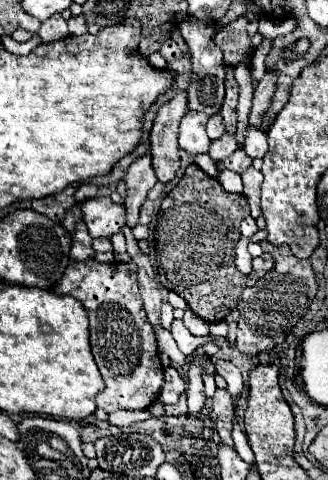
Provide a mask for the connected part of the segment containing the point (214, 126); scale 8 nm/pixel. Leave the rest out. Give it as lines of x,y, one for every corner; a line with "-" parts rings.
221,114
211,116
209,122
207,122
207,134
209,134
209,138
211,138
211,140
219,140
219,138
223,136
223,132
225,132
225,126
223,126

